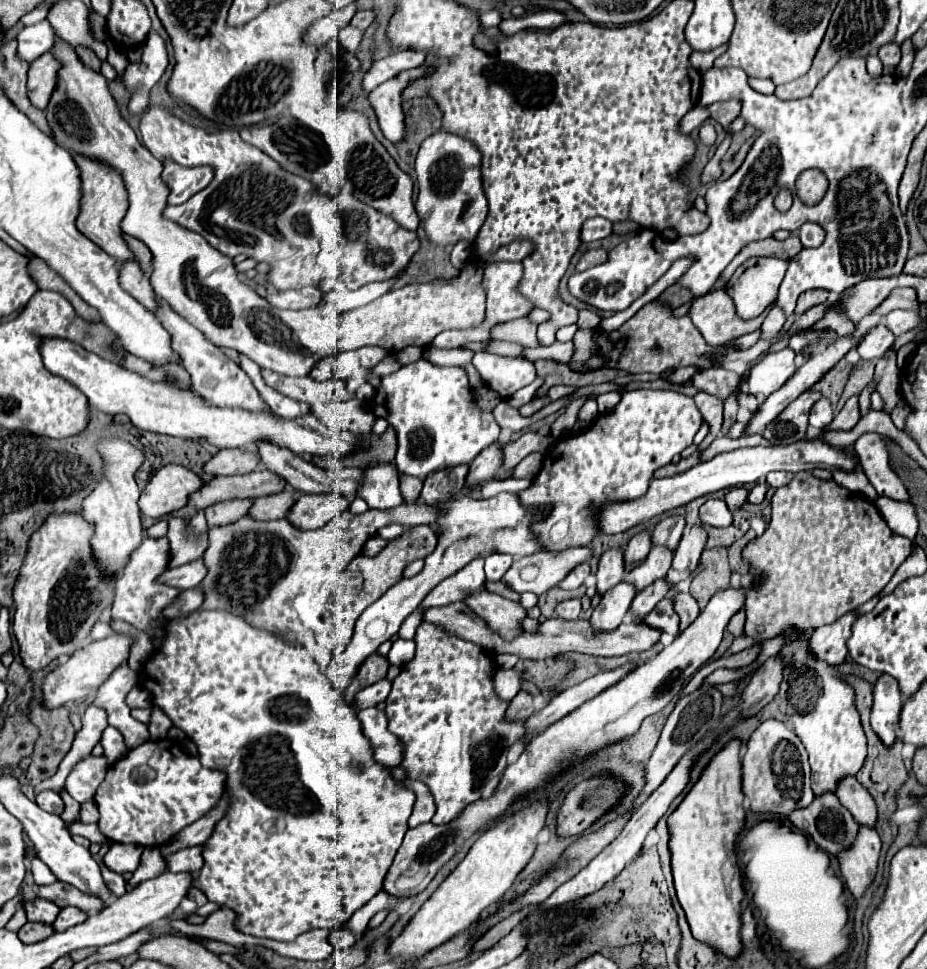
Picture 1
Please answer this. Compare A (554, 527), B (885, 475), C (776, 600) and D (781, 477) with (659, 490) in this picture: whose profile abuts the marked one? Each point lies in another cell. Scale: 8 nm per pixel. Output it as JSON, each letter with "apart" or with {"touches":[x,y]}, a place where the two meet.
{"A":{"touches":[619,500]},"B":{"touches":[858,457]},"C":{"touches":[801,471]},"D":{"touches":[778,470]}}

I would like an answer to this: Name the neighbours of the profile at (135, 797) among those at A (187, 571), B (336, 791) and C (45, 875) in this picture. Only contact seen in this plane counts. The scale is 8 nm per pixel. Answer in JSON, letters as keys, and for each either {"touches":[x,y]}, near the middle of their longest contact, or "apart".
{"A":"apart","B":{"touches":[214,769]},"C":"apart"}

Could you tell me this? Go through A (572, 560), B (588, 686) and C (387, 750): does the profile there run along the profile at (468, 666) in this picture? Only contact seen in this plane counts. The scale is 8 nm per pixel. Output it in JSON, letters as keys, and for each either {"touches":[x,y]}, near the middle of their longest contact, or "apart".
{"A":"apart","B":{"touches":[524,725]},"C":{"touches":[395,736]}}

